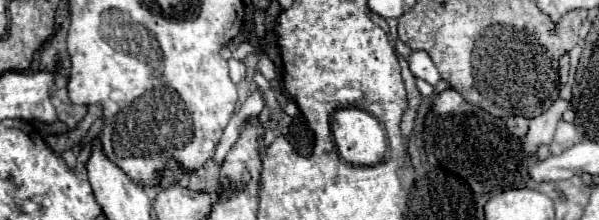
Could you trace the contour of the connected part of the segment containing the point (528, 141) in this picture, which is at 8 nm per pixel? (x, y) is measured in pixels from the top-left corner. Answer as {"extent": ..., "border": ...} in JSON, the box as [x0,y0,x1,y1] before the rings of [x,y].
{"extent":[523,99,571,155],"border":[[[557,99],[545,113],[541,113],[539,117],[531,119],[529,125],[529,133],[523,139],[523,149],[527,155],[531,155],[539,145],[545,145],[549,141],[553,141],[553,133],[555,127],[563,115],[563,111],[569,107],[571,103],[565,99]]]}

